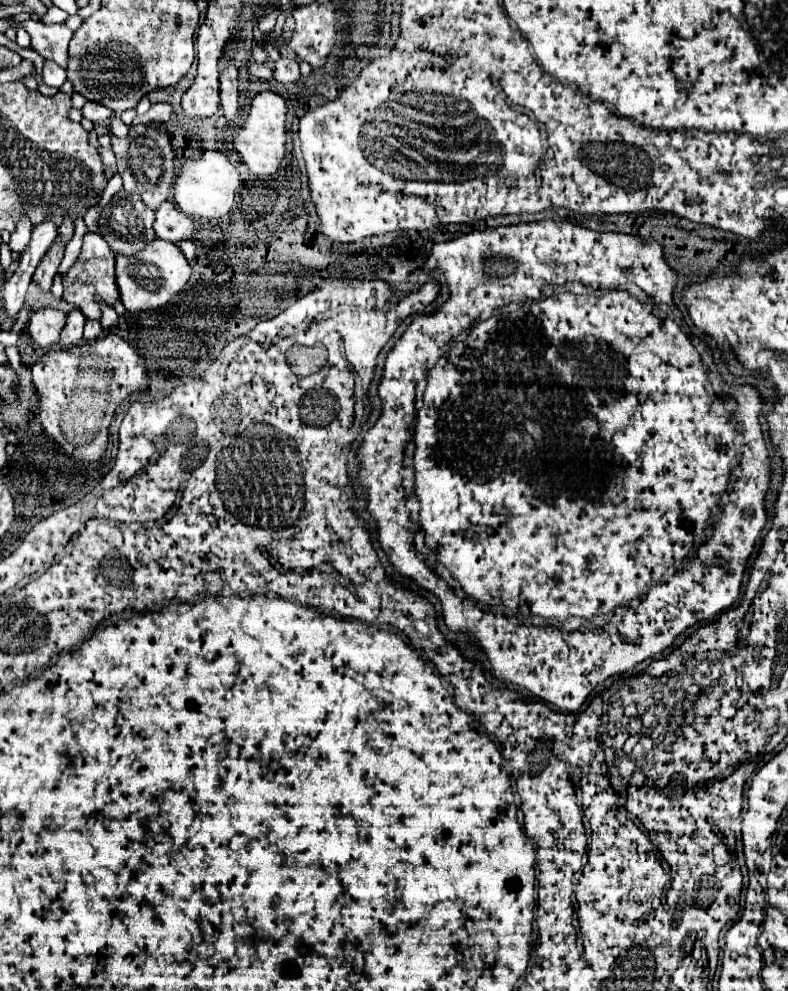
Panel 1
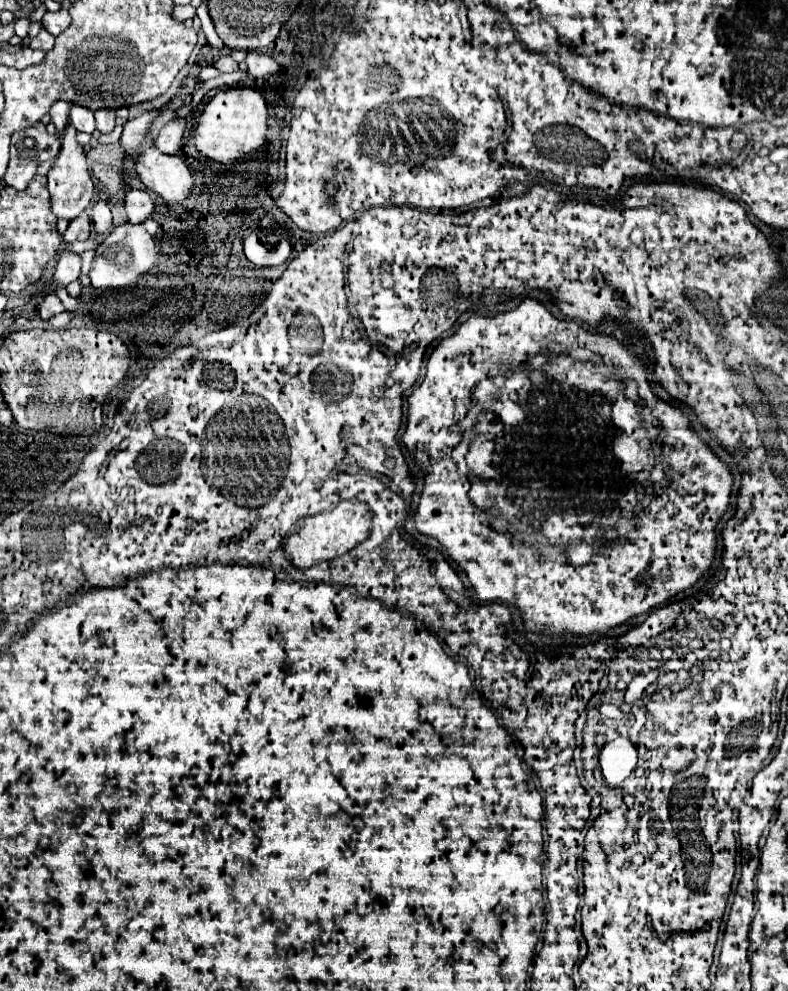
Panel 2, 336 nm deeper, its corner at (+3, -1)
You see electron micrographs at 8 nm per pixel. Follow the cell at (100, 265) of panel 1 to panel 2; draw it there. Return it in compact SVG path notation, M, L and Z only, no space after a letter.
M87 212L79 214L79 218L69 222L69 228L65 232L65 240L73 242L73 240L87 240L91 236L91 218Z

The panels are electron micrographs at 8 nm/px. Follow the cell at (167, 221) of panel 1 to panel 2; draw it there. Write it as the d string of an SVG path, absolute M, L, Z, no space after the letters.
M127 190L125 210L127 210L127 218L131 224L141 224L153 216L155 204L145 190Z

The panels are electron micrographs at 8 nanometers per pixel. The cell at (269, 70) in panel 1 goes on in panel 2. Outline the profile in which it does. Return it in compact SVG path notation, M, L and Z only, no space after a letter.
M223 56L223 58L219 58L219 60L215 62L215 68L217 68L219 72L237 72L237 70L239 70L239 64L237 64L231 56Z

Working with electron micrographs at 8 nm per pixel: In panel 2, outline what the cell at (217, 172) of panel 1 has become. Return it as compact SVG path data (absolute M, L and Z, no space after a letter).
M153 146L141 152L137 174L141 174L141 182L147 190L155 192L169 204L189 200L195 192L195 178L185 158L163 154Z

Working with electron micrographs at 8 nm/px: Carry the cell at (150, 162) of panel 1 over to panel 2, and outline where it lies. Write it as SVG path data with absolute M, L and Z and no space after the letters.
M97 110L95 112L95 120L97 120L97 130L101 134L109 134L115 128L115 112L111 110Z

